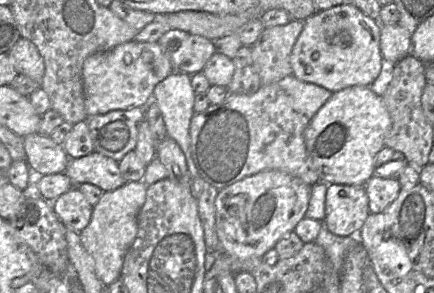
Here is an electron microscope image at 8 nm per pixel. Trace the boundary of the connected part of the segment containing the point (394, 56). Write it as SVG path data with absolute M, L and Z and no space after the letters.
M399 24L382 25L380 33L380 51L388 62L396 64L411 54L411 34Z

